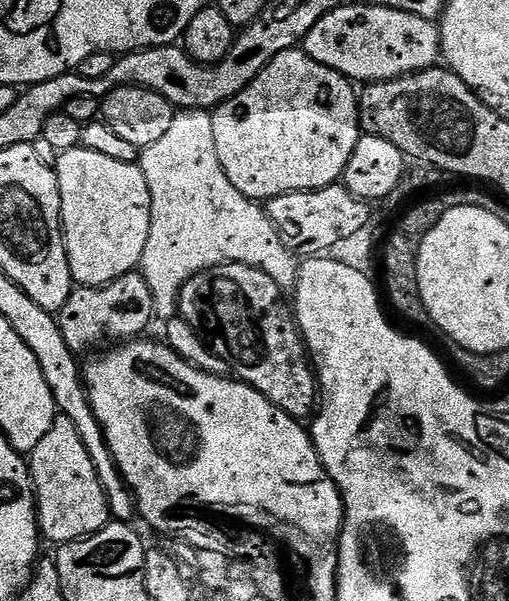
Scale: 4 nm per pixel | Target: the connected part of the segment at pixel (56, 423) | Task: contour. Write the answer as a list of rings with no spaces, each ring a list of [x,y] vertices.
[[[55,414],[52,429],[44,433],[44,438],[36,449],[29,452],[28,466],[30,480],[34,482],[34,501],[38,509],[38,529],[43,540],[51,539],[54,545],[75,543],[78,539],[86,539],[94,535],[111,522],[110,506],[106,500],[106,491],[100,485],[100,477],[92,465],[92,457],[88,457],[88,449],[84,449],[84,441],[80,441],[80,433],[76,433],[76,425],[68,421],[68,417]]]

